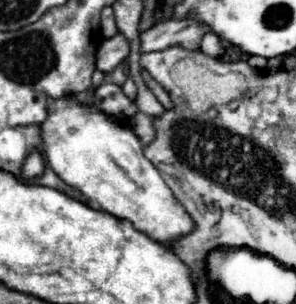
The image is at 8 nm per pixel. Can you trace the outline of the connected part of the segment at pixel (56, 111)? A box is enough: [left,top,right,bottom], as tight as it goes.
[40,98,194,244]

